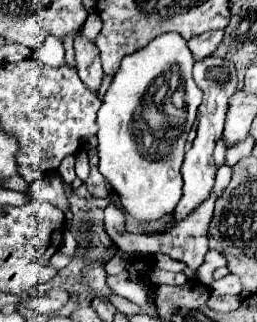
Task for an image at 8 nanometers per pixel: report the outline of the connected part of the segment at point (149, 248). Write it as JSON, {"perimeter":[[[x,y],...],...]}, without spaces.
{"perimeter":[[[211,193],[211,197],[207,201],[203,201],[187,219],[183,219],[181,223],[175,223],[169,231],[161,233],[161,235],[133,235],[133,233],[127,233],[123,223],[125,223],[126,212],[115,204],[110,203],[109,207],[105,208],[105,231],[107,235],[115,241],[117,249],[129,253],[131,257],[153,257],[157,253],[163,253],[163,255],[169,255],[171,259],[185,259],[185,263],[193,269],[197,269],[201,263],[203,263],[203,257],[209,249],[209,243],[207,243],[207,229],[209,229],[209,223],[213,219],[213,205],[215,205],[215,195]]]}

